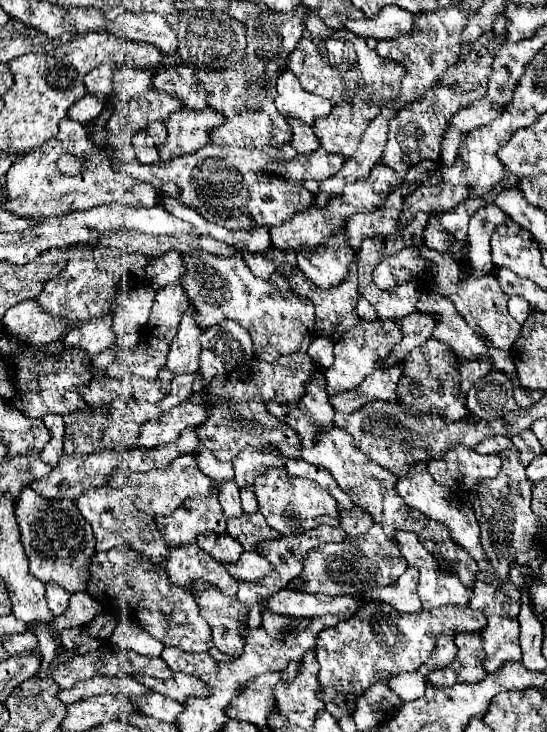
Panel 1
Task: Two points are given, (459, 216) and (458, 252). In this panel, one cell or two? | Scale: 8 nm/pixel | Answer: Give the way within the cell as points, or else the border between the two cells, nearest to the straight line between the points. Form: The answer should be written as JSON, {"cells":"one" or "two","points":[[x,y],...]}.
{"cells":"two","points":[[439,214],[441,226],[445,228],[445,230],[449,232],[450,235],[456,236],[459,240],[464,240],[467,238]]}

